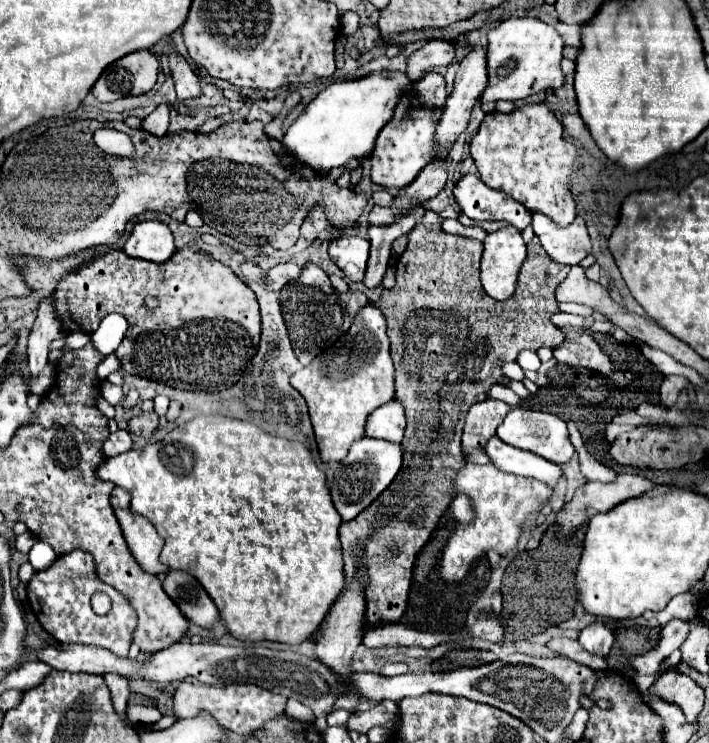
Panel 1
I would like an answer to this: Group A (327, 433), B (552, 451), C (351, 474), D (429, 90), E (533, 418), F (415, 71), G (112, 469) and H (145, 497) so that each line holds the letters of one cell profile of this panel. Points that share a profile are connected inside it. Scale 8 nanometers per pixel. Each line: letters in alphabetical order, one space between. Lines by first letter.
A
B E
C
D
F
G H

